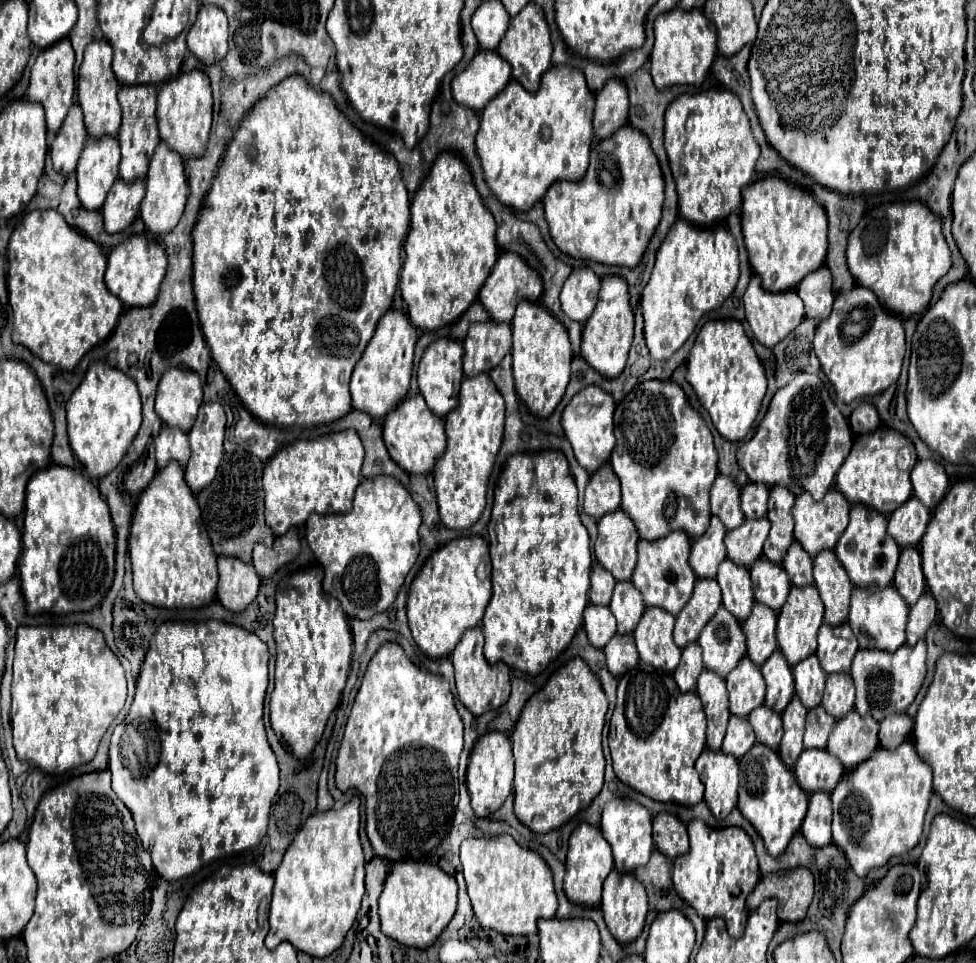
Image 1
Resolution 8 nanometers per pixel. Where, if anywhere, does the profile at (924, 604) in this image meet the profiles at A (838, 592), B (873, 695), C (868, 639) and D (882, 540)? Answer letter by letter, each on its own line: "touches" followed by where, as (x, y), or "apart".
A: apart
B: touches (914, 644)
C: touches (906, 625)
D: apart

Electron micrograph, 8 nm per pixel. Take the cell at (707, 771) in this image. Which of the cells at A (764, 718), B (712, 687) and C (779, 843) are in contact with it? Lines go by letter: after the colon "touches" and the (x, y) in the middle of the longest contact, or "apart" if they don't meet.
A: apart
B: touches (712, 749)
C: touches (738, 782)

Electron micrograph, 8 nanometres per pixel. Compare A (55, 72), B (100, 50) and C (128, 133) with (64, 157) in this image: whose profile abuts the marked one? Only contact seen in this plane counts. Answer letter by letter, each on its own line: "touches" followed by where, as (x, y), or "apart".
A: touches (65, 117)
B: touches (83, 119)
C: apart

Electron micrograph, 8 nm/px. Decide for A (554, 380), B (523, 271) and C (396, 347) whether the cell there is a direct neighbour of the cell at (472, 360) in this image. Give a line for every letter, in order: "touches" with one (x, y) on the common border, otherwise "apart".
A: touches (512, 338)
B: touches (499, 321)
C: apart

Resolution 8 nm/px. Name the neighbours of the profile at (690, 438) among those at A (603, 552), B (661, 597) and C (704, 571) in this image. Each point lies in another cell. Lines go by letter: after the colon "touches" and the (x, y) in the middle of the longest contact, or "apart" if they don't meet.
A: touches (631, 521)
B: touches (666, 535)
C: touches (704, 529)

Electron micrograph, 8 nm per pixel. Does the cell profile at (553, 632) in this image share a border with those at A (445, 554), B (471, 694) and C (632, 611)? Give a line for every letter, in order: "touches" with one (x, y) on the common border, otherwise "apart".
A: touches (490, 580)
B: touches (485, 656)
C: apart

